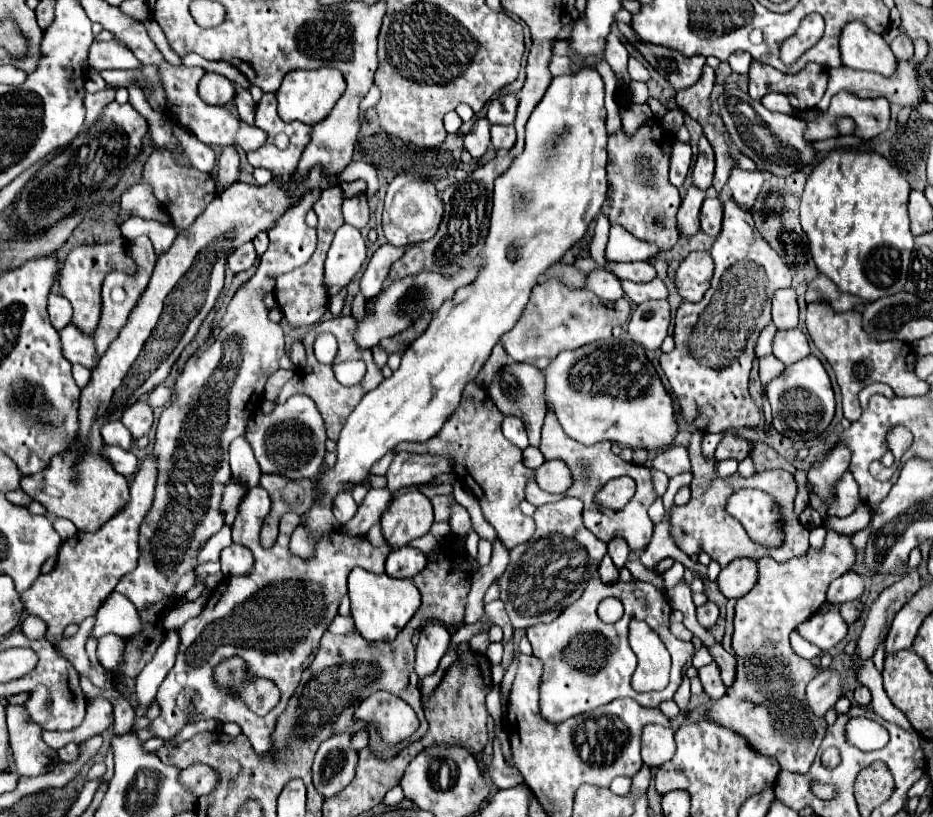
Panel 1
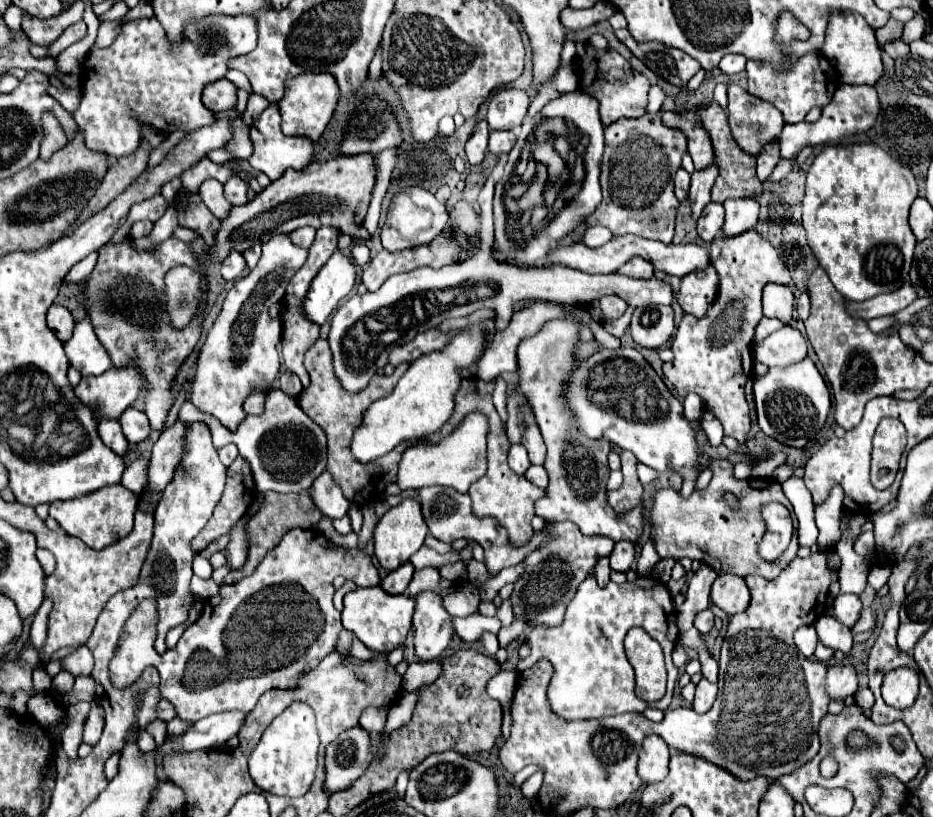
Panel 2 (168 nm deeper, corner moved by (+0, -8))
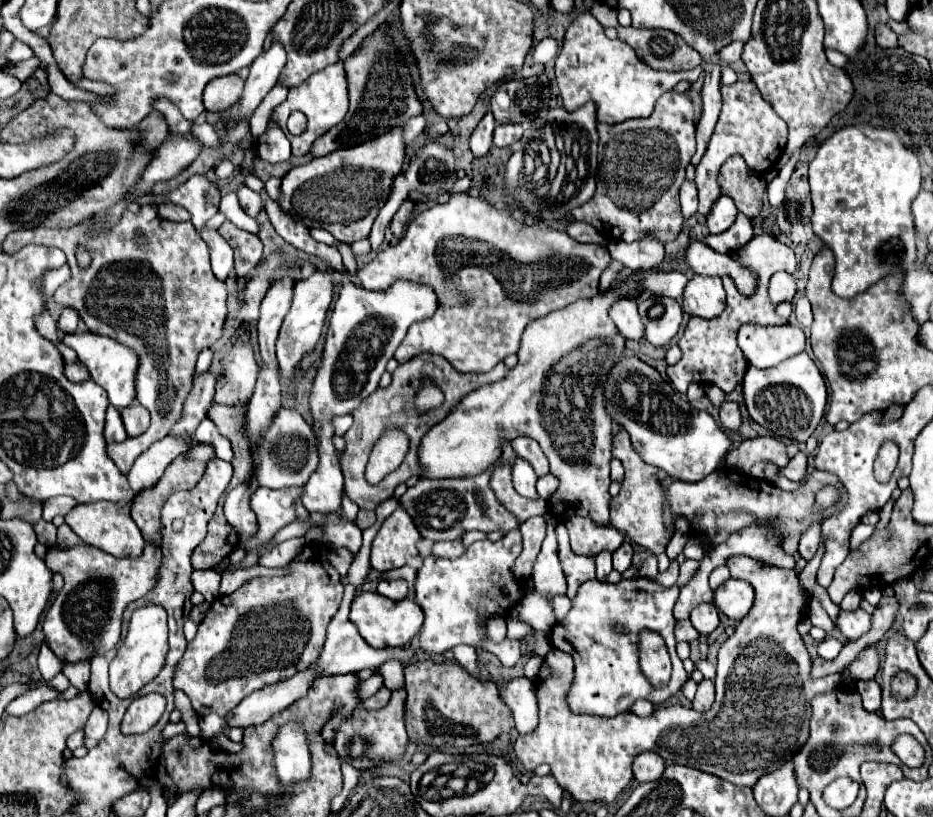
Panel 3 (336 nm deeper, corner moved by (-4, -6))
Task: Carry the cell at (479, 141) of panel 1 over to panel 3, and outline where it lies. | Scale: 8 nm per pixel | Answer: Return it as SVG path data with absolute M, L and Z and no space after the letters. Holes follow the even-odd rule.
M487 112L471 134L471 152L475 156L485 156L489 152L493 144L493 130L495 130L495 118L491 112Z

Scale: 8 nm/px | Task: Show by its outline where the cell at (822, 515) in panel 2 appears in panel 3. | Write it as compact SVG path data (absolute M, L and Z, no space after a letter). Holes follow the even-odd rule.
M821 544L821 548L819 548L819 552L817 552L817 556L810 560L806 567L800 572L799 581L802 590L812 596L814 590L814 584L816 582L816 574L819 569L819 562L821 562L821 554L823 554L823 544Z

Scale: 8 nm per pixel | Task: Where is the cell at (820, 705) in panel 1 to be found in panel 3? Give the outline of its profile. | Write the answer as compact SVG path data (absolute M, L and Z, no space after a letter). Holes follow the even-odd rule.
M867 646L867 650L863 650L855 662L849 664L849 672L857 678L857 680L869 680L869 678L875 678L877 670L879 670L879 652L877 652L877 646Z

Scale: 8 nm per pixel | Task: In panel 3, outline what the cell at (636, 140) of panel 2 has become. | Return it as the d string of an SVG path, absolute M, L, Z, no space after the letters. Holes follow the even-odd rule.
M665 92L655 112L649 118L625 120L619 124L597 124L599 132L599 168L595 174L597 190L589 202L571 210L575 220L591 224L599 234L611 236L615 240L633 242L647 234L657 236L661 242L671 242L677 238L683 216L679 208L679 188L685 180L685 168L695 154L695 108L687 94Z

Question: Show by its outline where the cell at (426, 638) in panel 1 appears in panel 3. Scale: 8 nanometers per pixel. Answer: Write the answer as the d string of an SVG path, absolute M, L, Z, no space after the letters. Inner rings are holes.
M519 528L511 530L505 538L491 542L481 540L473 542L459 558L445 560L439 556L423 558L423 566L417 570L417 598L415 602L425 612L425 622L419 632L421 650L443 654L457 644L469 644L473 648L483 648L495 654L503 666L513 666L521 656L521 640L493 642L481 628L487 626L491 618L503 618L514 603L523 596L523 584L515 578L515 558L521 554L521 532Z

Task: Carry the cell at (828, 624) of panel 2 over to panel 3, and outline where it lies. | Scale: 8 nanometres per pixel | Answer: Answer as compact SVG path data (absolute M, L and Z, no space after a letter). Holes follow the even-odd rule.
M811 598L811 602L807 604L807 616L809 616L809 620L811 620L813 626L823 628L825 632L833 632L833 622L827 616L827 612L823 610L823 606L819 604L817 598Z

